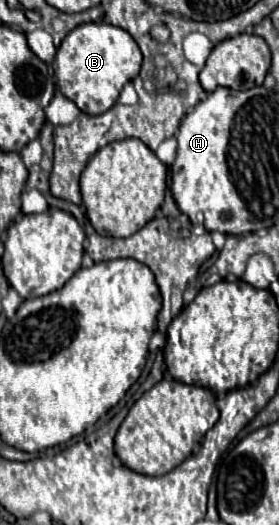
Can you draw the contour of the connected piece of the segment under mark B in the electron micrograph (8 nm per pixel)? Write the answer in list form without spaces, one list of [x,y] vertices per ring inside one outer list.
[[[82,24],[76,26],[60,44],[52,68],[56,85],[66,98],[72,98],[76,106],[86,114],[104,114],[110,110],[124,84],[134,80],[142,66],[142,52],[134,38],[112,24]]]

